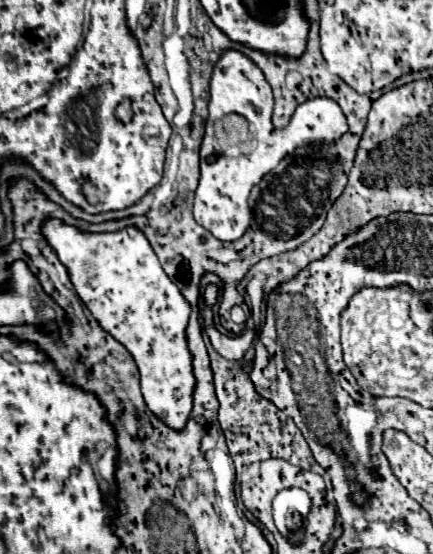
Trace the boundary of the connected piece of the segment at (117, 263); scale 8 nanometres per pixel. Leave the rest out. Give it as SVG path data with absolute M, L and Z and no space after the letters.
M54 217L42 223L40 233L46 239L46 243L56 251L60 263L66 267L70 275L70 281L78 297L90 309L100 327L118 343L122 343L134 357L140 369L140 389L148 409L172 429L182 429L192 411L192 391L196 383L192 375L192 355L188 351L184 331L188 325L190 305L164 273L146 235L138 227L124 227L112 233L86 233Z

